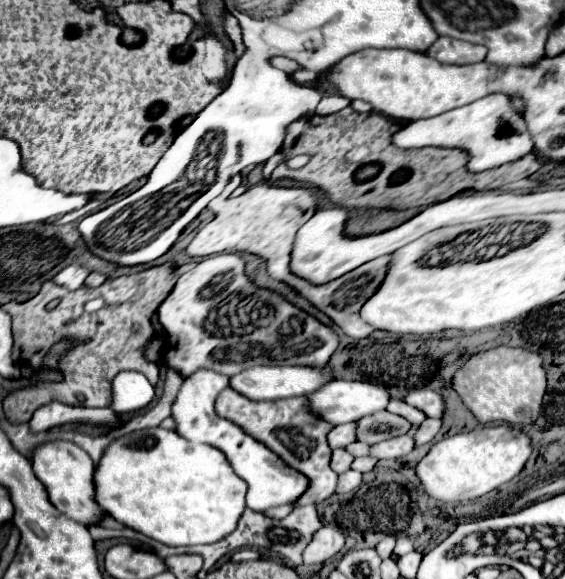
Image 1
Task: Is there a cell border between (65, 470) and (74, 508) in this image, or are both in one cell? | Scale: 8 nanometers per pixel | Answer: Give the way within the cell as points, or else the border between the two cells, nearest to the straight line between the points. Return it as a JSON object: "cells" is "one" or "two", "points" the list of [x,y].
{"cells":"one","points":[[67,489]]}

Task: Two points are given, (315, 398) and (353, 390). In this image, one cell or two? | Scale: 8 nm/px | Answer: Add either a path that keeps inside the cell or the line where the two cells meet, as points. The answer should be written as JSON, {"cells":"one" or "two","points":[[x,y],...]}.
{"cells":"one","points":[[337,400]]}

